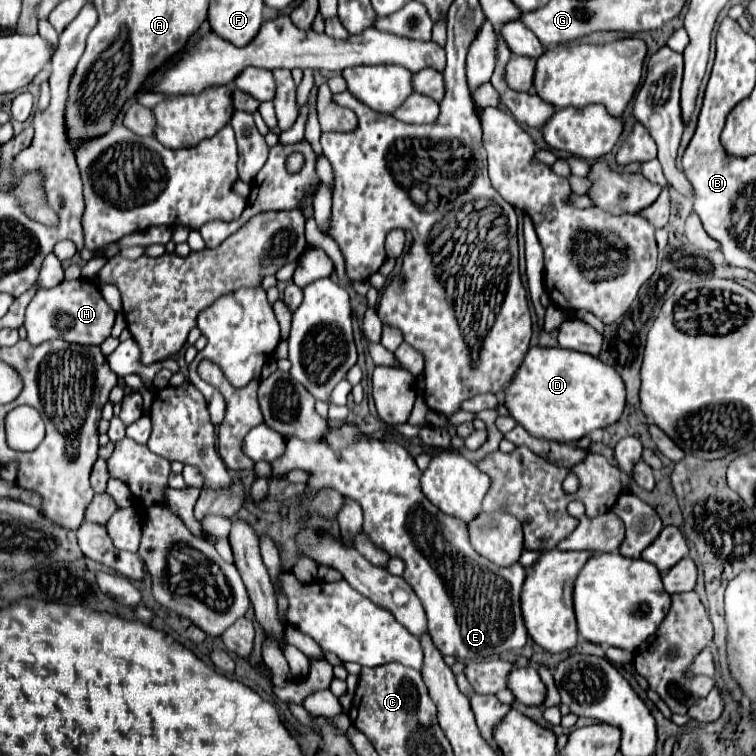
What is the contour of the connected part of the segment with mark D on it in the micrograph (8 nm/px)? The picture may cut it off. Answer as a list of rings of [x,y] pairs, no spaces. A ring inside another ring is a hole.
[[[531,347],[523,365],[505,389],[511,417],[533,437],[559,443],[577,443],[595,429],[613,425],[625,409],[625,385],[615,369],[587,353],[561,347]]]

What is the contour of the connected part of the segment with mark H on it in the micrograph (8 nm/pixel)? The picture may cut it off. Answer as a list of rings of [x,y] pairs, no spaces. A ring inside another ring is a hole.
[[[85,277],[75,281],[61,281],[51,289],[39,289],[25,311],[27,341],[39,345],[51,339],[63,339],[77,345],[101,345],[115,323],[115,311],[105,303],[95,281]]]

